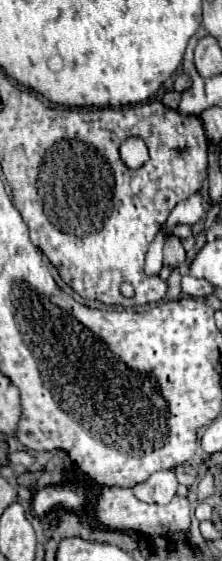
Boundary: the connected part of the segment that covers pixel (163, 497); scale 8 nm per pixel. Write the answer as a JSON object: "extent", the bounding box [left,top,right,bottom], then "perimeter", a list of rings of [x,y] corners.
{"extent":[134,470,178,504],"perimeter":[[[164,470],[164,472],[156,472],[152,474],[148,480],[144,480],[142,484],[138,484],[134,490],[136,498],[148,504],[168,504],[178,488],[178,480],[174,476],[172,470]]]}

